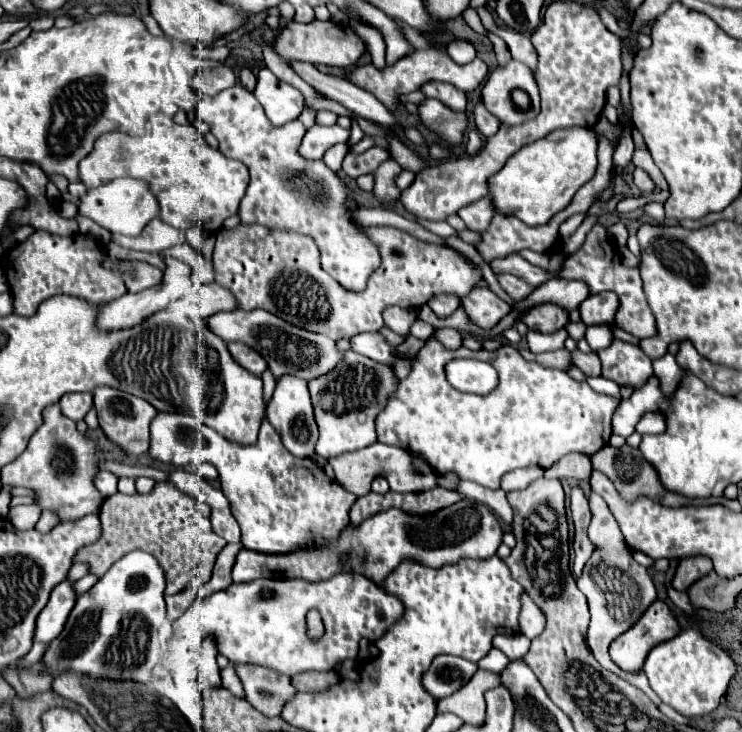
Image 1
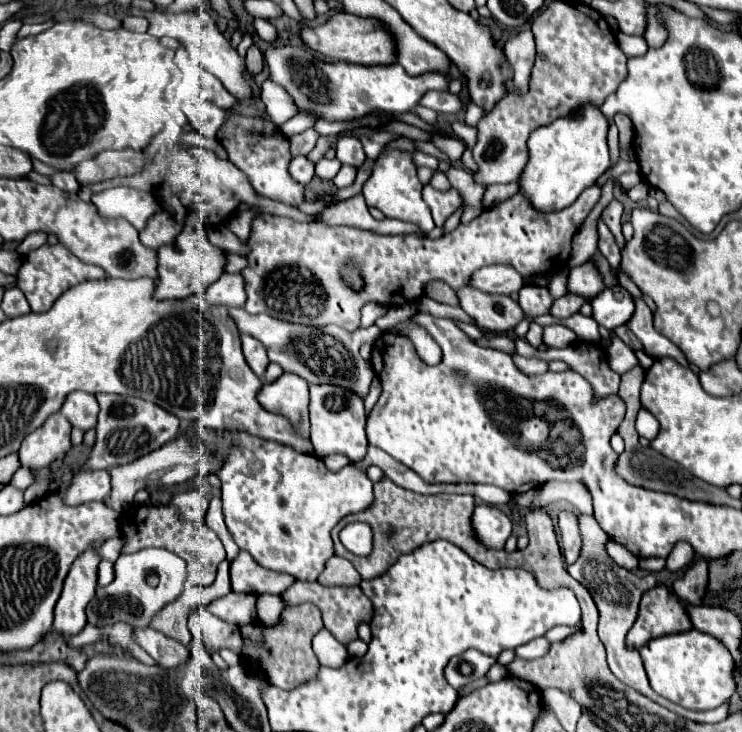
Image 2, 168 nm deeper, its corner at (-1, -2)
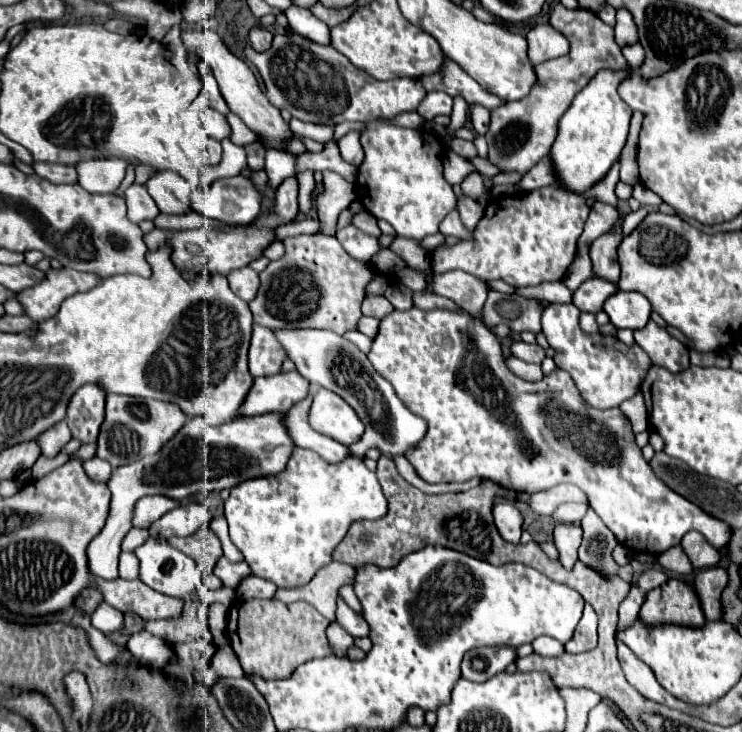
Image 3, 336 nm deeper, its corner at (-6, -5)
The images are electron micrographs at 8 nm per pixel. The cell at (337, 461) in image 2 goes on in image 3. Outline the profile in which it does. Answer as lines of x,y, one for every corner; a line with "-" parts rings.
290,329
290,331
276,331
278,341
288,353
288,359
296,363
296,369
302,377
306,377
312,385
320,385
324,389
334,391
340,395
360,417
366,431
358,443
350,445
354,457
362,457
368,449
376,447
384,455
406,455
412,447
420,443
426,435
426,423
418,415
414,415
396,395
392,383
376,373
368,357
342,335
332,331
318,331
318,329

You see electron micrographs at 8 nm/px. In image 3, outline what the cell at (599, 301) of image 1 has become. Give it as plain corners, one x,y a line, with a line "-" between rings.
618,291
604,303
604,311
618,329
642,329
650,321
652,305
648,299
634,291

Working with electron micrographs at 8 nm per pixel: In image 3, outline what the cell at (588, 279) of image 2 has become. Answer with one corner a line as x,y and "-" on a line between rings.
620,217
618,223
608,233
604,233
602,237
598,237
592,243
592,249
590,249
590,257
594,263
594,275
608,279
612,283
618,283
618,277
620,277
620,265
616,259
616,249
624,239
622,237
622,221
624,219

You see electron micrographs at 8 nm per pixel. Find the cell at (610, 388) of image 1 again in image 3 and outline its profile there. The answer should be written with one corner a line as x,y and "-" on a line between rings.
550,303
542,313
542,333
554,349
554,363
574,379
582,399
596,409
612,409
634,397
650,369
652,361
638,345
624,345
616,337
602,333
584,333
580,329
580,311
576,305

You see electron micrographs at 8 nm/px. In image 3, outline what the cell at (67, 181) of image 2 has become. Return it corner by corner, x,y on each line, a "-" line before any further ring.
32,163
32,169
36,175
52,181
52,183
76,183
78,175
76,169
70,165
60,165
60,163

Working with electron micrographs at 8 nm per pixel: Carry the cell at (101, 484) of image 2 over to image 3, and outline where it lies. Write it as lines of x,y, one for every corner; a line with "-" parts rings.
92,457
92,459
84,461
82,465
84,465
84,471
86,471
86,475
88,475
92,481
108,481
108,479
110,479
112,467
110,467
108,463
104,463
104,459

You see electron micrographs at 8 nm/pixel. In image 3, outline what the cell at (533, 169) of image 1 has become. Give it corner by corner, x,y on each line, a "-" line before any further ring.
626,67
626,71
598,71
560,119
558,137
550,149
550,157
562,185
582,193
600,181
618,161
632,117
632,109
618,95
618,85
628,77
628,73
630,67

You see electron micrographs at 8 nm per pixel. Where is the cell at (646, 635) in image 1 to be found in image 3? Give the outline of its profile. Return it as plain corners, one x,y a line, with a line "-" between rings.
668,579
664,585
646,595
640,609
640,619
648,625
676,623
686,627
702,627
706,623
694,587
678,579

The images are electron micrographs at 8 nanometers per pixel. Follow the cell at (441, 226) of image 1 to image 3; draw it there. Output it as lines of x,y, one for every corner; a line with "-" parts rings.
372,119
364,123
364,129
360,133
360,145
364,149
364,161
358,167
356,177
356,193
358,199
364,199
364,207
368,213
372,213
376,219
388,221
398,237
408,239
424,239
426,235
438,233
438,225
448,215
448,211
456,209
456,195
452,191
452,185
442,175
442,153
444,143
440,143
442,137
430,135
430,131
416,131
398,127
392,123
386,123
386,119

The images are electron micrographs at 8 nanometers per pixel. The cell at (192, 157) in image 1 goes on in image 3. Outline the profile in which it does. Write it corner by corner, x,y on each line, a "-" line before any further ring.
122,159
80,161
76,165
78,183
90,193
116,193
124,179
126,165

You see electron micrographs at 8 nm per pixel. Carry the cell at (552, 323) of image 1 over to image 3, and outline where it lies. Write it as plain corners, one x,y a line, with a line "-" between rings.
586,279
576,291
574,291
574,305
580,311
588,311
588,313
598,313
602,311
602,305
608,297
612,297
618,291
618,285
608,283
606,279

